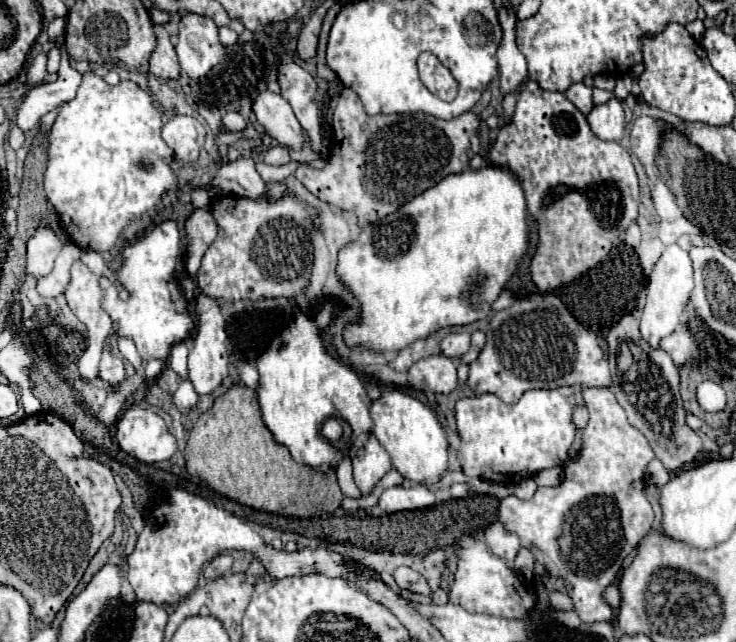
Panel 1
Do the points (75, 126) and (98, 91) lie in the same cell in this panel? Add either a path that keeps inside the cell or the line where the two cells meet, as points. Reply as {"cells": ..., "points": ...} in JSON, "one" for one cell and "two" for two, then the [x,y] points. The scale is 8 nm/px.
{"cells":"one","points":[[88,109]]}

